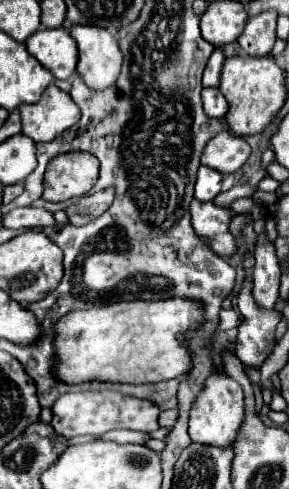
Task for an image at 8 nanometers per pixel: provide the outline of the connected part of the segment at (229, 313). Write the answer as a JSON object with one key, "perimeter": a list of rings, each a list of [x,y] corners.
{"perimeter":[[[230,308],[230,310],[222,310],[220,312],[220,326],[218,326],[218,332],[222,330],[230,330],[230,328],[236,328],[240,322],[238,322],[238,314]]]}

